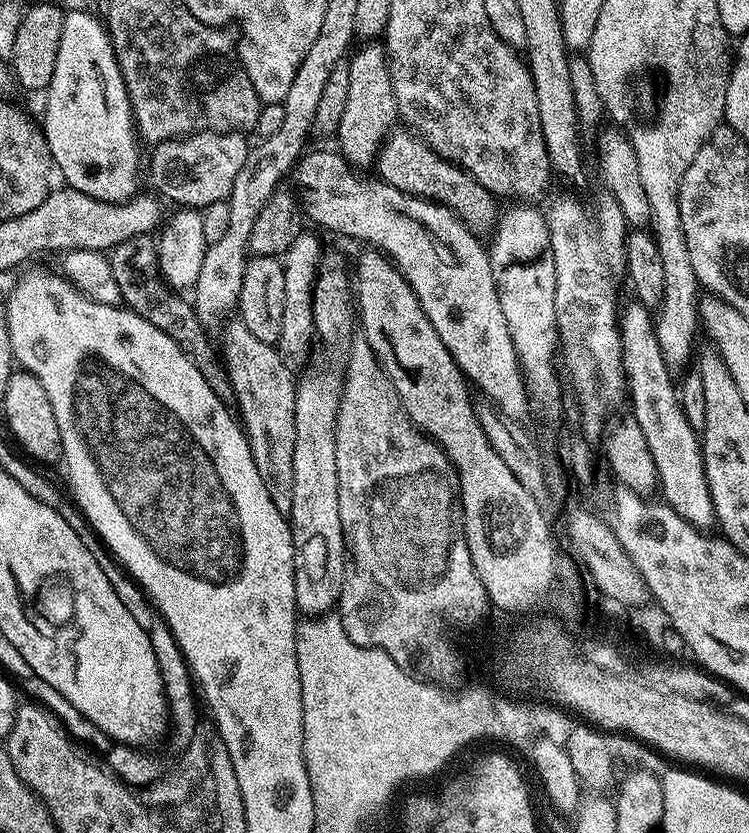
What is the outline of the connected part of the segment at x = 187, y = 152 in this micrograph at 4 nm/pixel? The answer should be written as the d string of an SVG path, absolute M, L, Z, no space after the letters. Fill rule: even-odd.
M193 132L190 136L180 136L177 140L167 140L151 149L152 161L148 164L148 176L165 201L173 200L176 206L202 210L210 206L210 202L227 200L234 186L234 178L238 178L238 170L246 162L250 151L247 135L238 132Z

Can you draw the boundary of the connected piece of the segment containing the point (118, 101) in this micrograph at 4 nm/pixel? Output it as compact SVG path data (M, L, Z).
M69 11L65 18L62 40L58 47L58 58L54 76L46 89L48 101L44 104L42 131L52 162L57 173L64 175L63 183L95 200L124 204L137 195L136 188L136 142L138 129L132 118L132 103L122 78L120 64L112 49L105 21L88 12Z

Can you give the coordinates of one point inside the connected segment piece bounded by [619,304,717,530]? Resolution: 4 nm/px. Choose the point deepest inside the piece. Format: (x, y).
(675, 445)

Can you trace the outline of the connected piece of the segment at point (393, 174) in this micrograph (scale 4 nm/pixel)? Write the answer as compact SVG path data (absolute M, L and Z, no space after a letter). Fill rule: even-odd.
M389 131L380 146L380 154L374 165L375 171L380 171L377 172L379 179L411 196L423 196L426 200L444 204L460 217L467 228L480 234L484 234L484 231L487 233L490 228L490 220L488 224L490 194L486 186L482 186L482 182L474 179L460 165L439 156L415 131L396 131Z

